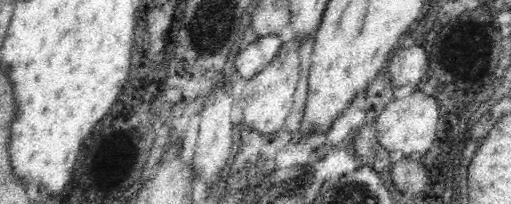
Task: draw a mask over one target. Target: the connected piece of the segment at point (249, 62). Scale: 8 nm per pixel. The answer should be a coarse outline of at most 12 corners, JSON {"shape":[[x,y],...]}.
{"shape":[[277,35],[242,46],[234,68],[246,80],[273,61],[282,43]]}

